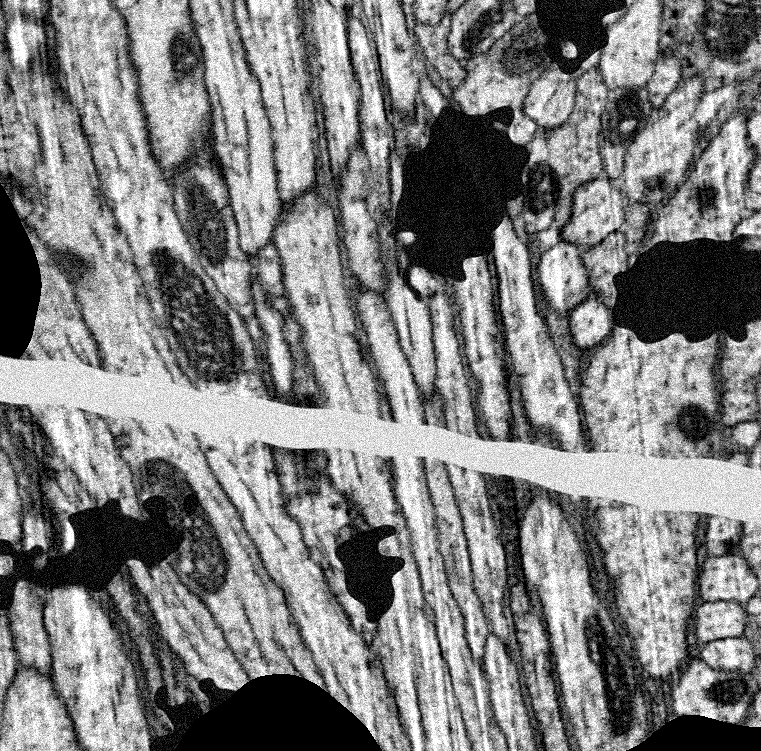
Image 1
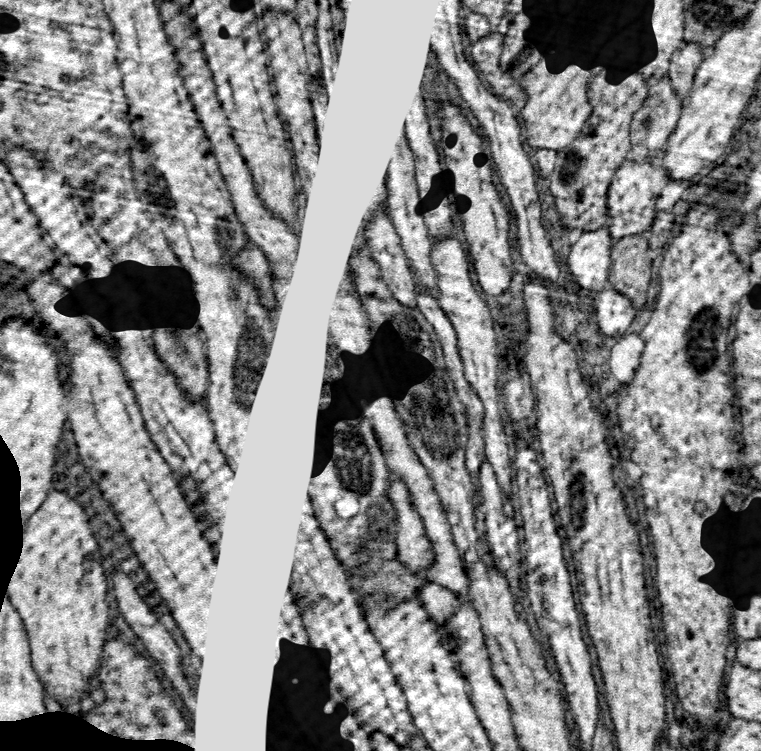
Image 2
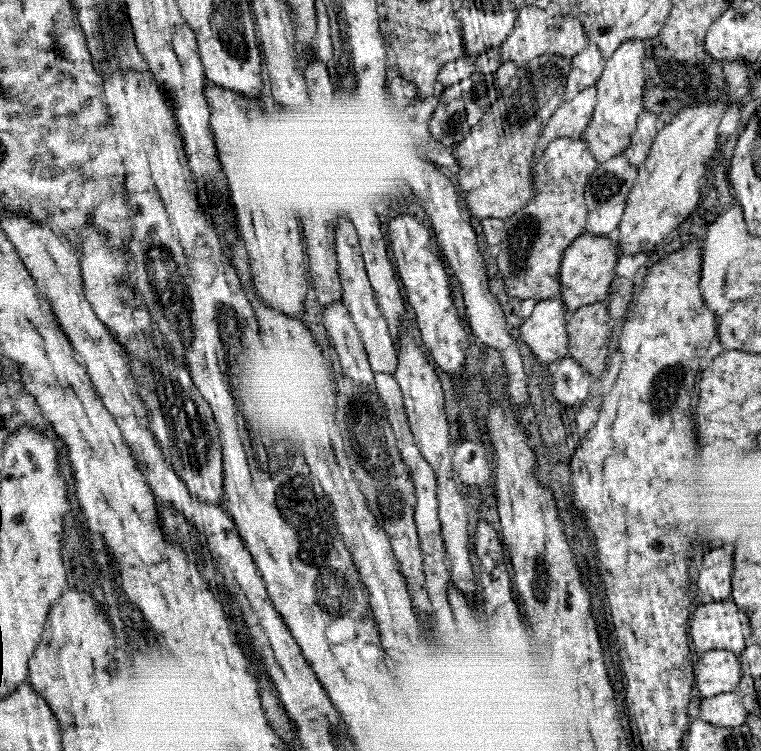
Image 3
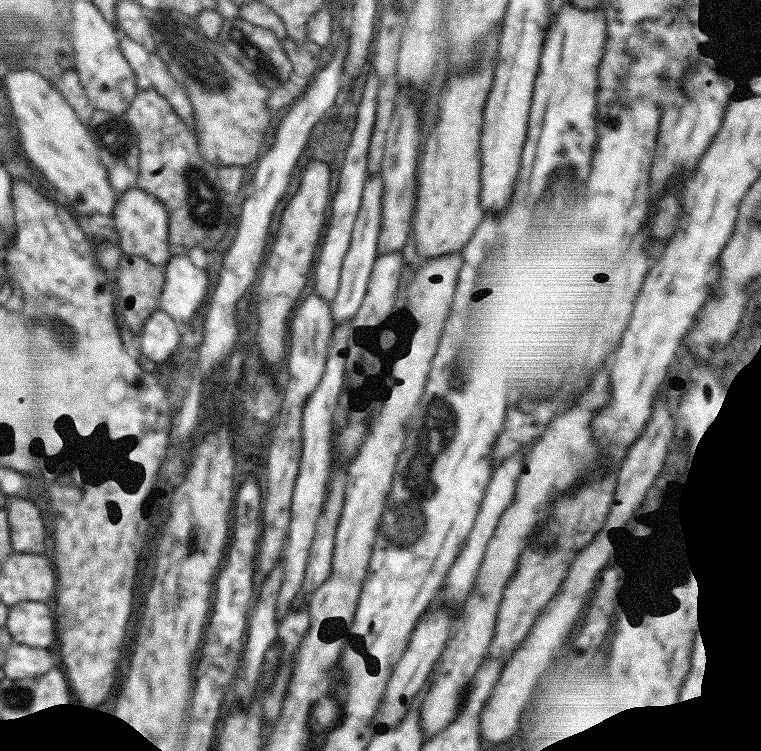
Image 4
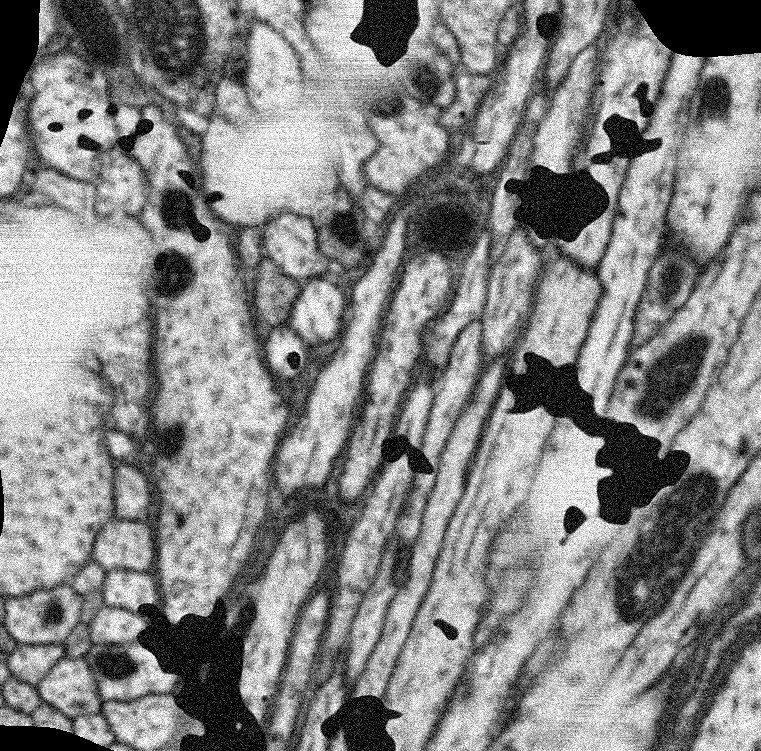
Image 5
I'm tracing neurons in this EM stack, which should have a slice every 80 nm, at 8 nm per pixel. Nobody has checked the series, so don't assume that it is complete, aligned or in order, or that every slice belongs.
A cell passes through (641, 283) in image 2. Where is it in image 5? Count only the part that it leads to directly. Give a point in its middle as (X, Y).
(274, 296)

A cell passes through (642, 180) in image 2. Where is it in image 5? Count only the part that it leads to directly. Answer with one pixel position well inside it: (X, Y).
(291, 241)

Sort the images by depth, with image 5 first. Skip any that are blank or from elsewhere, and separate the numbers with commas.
5, 1, 4, 3, 2

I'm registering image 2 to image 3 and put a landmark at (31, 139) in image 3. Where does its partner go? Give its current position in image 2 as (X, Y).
(26, 52)

